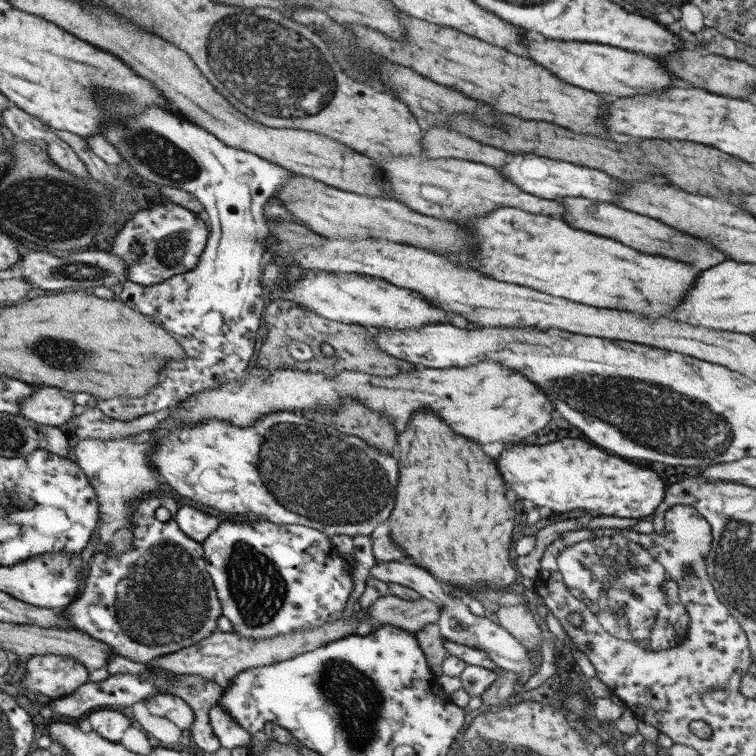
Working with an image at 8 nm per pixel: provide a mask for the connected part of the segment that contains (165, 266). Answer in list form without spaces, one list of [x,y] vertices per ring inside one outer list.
[[[167,201],[134,214],[116,234],[109,249],[124,260],[125,278],[129,282],[139,286],[151,286],[194,269],[200,261],[209,236],[210,228],[203,214]]]

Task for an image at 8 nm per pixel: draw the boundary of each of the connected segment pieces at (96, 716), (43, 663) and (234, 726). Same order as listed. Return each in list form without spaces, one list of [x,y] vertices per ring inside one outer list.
[[[116,708],[91,711],[88,716],[92,730],[110,742],[119,743],[124,731],[130,727],[130,719]]]
[[[58,654],[29,657],[25,669],[26,673],[20,680],[22,688],[51,700],[73,693],[89,680],[89,670],[84,664]]]
[[[218,706],[212,707],[209,712],[209,721],[212,725],[212,730],[214,734],[219,738],[221,746],[224,748],[242,748],[250,746],[250,733],[246,732],[240,724],[238,724],[238,720],[234,722],[232,720],[232,716],[226,712],[226,710],[222,710],[222,707],[218,708]]]

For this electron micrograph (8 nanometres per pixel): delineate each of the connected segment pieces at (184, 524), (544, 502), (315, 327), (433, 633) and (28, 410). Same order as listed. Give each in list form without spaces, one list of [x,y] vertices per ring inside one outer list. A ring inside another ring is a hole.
[[[182,506],[177,510],[176,522],[191,539],[203,543],[208,535],[218,528],[221,520],[214,515],[194,510],[192,506]]]
[[[564,438],[542,446],[510,446],[496,464],[504,482],[512,486],[520,500],[530,500],[536,508],[546,506],[554,514],[598,510],[604,516],[641,519],[654,514],[666,496],[667,486],[654,470],[614,458],[578,438]]]
[[[278,300],[272,302],[264,312],[266,322],[266,342],[262,344],[257,362],[262,371],[272,372],[276,369],[300,369],[300,371],[322,372],[328,377],[334,377],[336,373],[344,370],[362,371],[378,376],[394,376],[402,371],[414,371],[415,365],[400,358],[394,358],[390,354],[382,353],[373,342],[375,328],[369,329],[365,326],[344,324],[317,316],[312,312],[294,305],[291,300]],[[294,341],[306,343],[312,351],[310,360],[296,360],[290,354],[288,345]],[[322,343],[328,343],[334,349],[331,357],[326,357],[320,349]]]
[[[437,623],[427,624],[415,632],[418,646],[422,648],[430,670],[438,678],[443,674],[443,662],[448,657],[448,650],[444,648],[444,638],[440,634]]]
[[[37,386],[38,389],[24,397],[20,403],[19,414],[24,419],[59,427],[68,424],[75,416],[72,409],[76,402],[74,394],[56,387]]]

